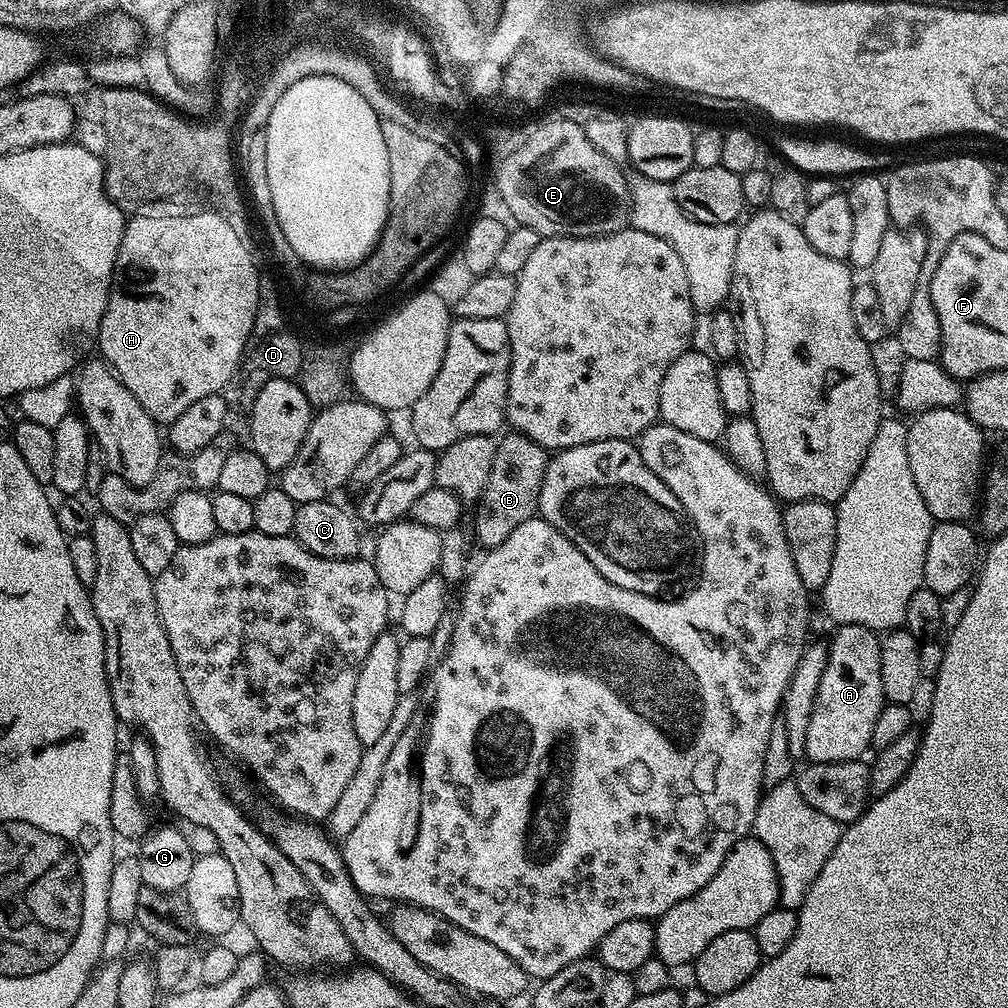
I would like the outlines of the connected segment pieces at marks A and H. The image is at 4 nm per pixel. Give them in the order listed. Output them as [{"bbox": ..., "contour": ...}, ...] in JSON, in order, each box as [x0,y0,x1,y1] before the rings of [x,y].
[{"bbox":[806,624,885,762],"contour":[[[841,624],[831,633],[830,639],[827,641],[828,645],[828,657],[826,658],[826,668],[822,670],[822,682],[818,682],[818,698],[814,698],[814,710],[810,714],[810,730],[806,730],[806,756],[809,761],[812,762],[842,762],[843,760],[859,760],[865,754],[864,751],[869,751],[872,735],[874,734],[874,722],[878,718],[878,714],[883,710],[885,706],[884,691],[882,690],[882,658],[880,657],[880,642],[881,637],[877,635],[873,629],[867,628],[866,626],[858,626],[857,624]]]},{"bbox":[99,212,262,425],"contour":[[[192,212],[189,216],[136,216],[133,220],[131,217],[125,223],[122,242],[118,246],[116,255],[116,265],[112,271],[112,288],[108,291],[106,310],[100,323],[99,355],[104,363],[112,367],[112,371],[124,383],[126,390],[130,390],[130,394],[138,398],[142,410],[146,410],[146,414],[150,414],[150,418],[156,421],[157,425],[173,424],[178,414],[182,414],[182,410],[198,402],[198,398],[206,398],[206,394],[215,392],[223,393],[237,366],[240,365],[240,360],[244,357],[244,347],[252,336],[261,289],[262,283],[260,283],[260,272],[256,269],[256,260],[236,233],[235,226],[226,217],[219,216],[216,212]]]}]

